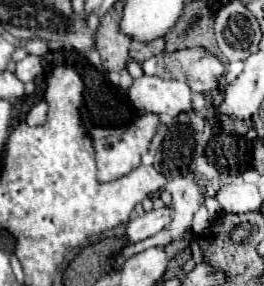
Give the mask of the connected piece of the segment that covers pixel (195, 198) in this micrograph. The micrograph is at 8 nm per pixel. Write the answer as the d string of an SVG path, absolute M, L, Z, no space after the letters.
M172 178L172 180L168 180L166 190L172 194L174 220L170 222L168 228L164 228L156 236L150 236L144 242L136 242L136 244L130 244L128 248L124 248L124 252L118 256L118 260L114 264L116 270L122 266L122 262L128 256L138 254L142 250L148 250L152 246L168 246L170 242L182 240L186 236L186 232L190 230L192 216L200 208L200 190L198 190L198 184L194 180L188 180L188 178Z

